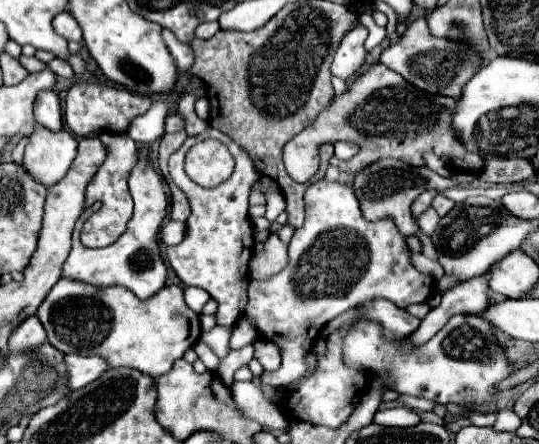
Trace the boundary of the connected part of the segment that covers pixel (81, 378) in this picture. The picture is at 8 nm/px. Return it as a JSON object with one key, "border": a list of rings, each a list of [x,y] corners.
{"border":[[[69,354],[65,356],[65,362],[69,366],[69,390],[79,390],[87,386],[89,382],[97,380],[109,368],[105,358],[101,356]]]}

